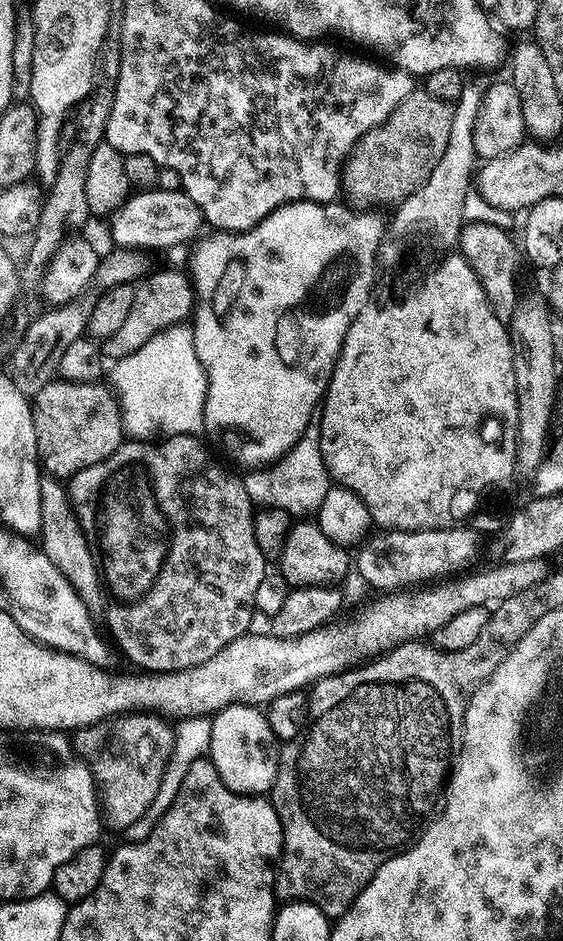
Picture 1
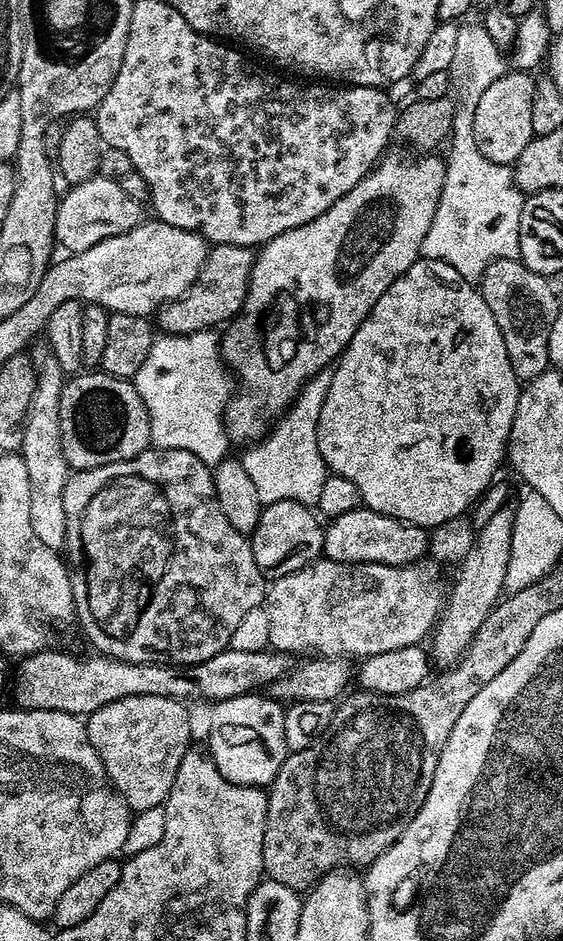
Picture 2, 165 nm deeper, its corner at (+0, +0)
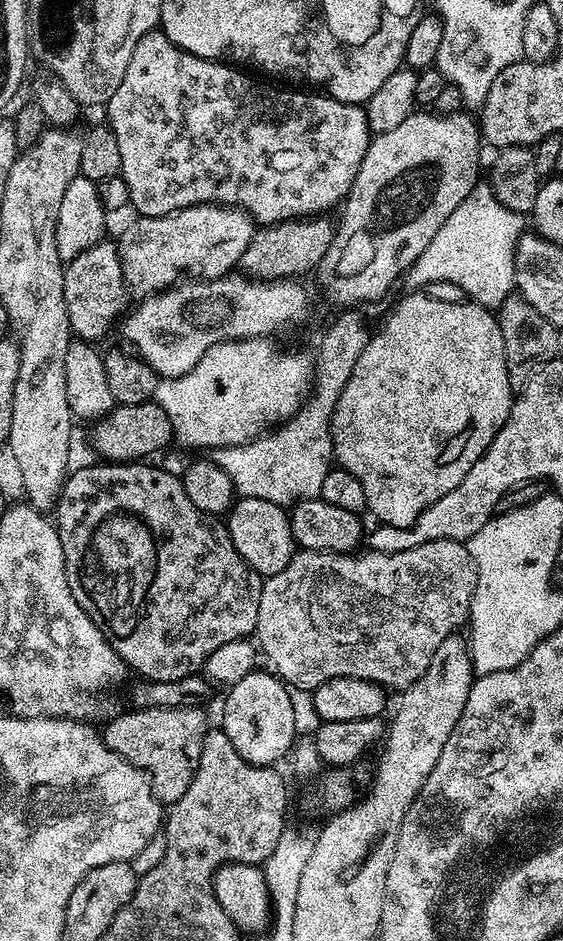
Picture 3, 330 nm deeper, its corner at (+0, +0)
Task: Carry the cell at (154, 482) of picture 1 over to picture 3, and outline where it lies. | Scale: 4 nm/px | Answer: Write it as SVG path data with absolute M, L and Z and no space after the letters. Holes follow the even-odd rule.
M95 462L86 469L78 469L69 475L64 481L64 489L60 492L60 498L54 505L54 523L58 534L62 538L62 550L64 551L64 565L66 574L70 577L68 585L73 598L86 610L86 614L102 630L102 634L110 642L110 646L137 677L154 682L178 682L187 676L197 675L203 669L206 658L218 650L218 646L226 646L226 642L243 640L251 637L256 631L258 622L258 602L262 598L262 586L264 580L253 570L234 550L234 542L230 542L227 523L221 522L215 516L207 516L194 502L186 498L184 481L179 475L167 472L164 468L151 468L148 462ZM156 534L162 536L162 546L156 552L156 566L154 566L154 554L152 554L152 574L148 584L144 584L144 554L148 554L148 536Z

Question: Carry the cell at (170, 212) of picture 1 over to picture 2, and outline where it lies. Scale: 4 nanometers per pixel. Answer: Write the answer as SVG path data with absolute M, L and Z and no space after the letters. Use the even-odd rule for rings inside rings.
M97 174L86 182L71 185L67 191L65 196L63 193L59 197L56 206L56 238L65 253L90 250L90 246L98 246L98 242L114 238L114 234L122 234L141 223L142 206L122 190L118 180Z

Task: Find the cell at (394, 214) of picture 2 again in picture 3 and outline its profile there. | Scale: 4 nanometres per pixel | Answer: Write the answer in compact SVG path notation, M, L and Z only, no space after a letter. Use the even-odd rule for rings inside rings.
M413 110L406 118L406 122L401 122L395 130L386 130L373 135L372 142L368 145L366 154L360 163L358 174L354 178L354 186L348 191L348 195L343 201L344 213L341 214L340 220L338 219L336 224L336 233L330 242L330 250L326 250L318 269L320 284L328 291L328 296L334 303L344 304L340 306L364 306L360 304L386 295L395 284L398 284L408 267L418 258L418 254L422 254L422 250L426 250L426 246L430 246L430 241L434 238L434 234L438 234L442 222L446 222L446 218L450 218L450 214L454 214L454 210L458 210L458 202L462 202L462 198L466 198L466 194L470 194L470 190L474 190L474 186L481 179L480 148L482 149L482 137L479 123L473 117L471 120L467 115L471 116L464 110L443 114L435 110Z

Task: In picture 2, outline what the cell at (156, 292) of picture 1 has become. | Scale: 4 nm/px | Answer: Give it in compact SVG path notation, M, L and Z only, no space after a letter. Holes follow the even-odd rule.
M229 244L211 245L206 262L200 271L200 277L180 295L178 300L171 300L159 309L159 331L170 336L185 336L195 332L216 330L227 325L238 315L240 307L244 305L253 259L254 252L251 248Z

